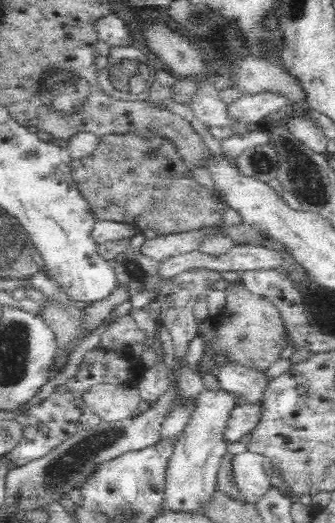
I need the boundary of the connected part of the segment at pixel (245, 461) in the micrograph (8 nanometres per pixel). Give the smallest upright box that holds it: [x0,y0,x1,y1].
[233,451,272,503]

